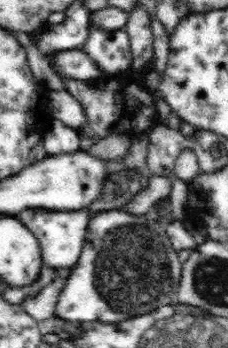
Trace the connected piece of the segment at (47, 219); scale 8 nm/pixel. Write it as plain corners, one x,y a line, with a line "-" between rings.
128,189
124,190
121,196
109,199
104,195
96,199
84,209
78,211
50,211
49,209
26,209
18,213
17,218
25,224
27,228
37,237
41,247
42,265
54,269
62,267
74,267
77,265
78,258
81,257
82,247
85,246
87,229
89,226
90,214
102,210
119,210
126,207
134,194

